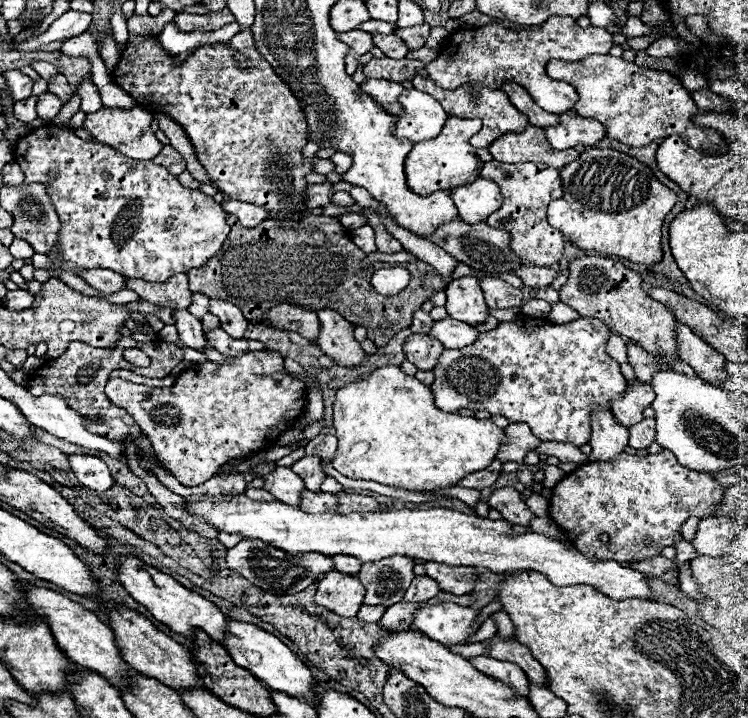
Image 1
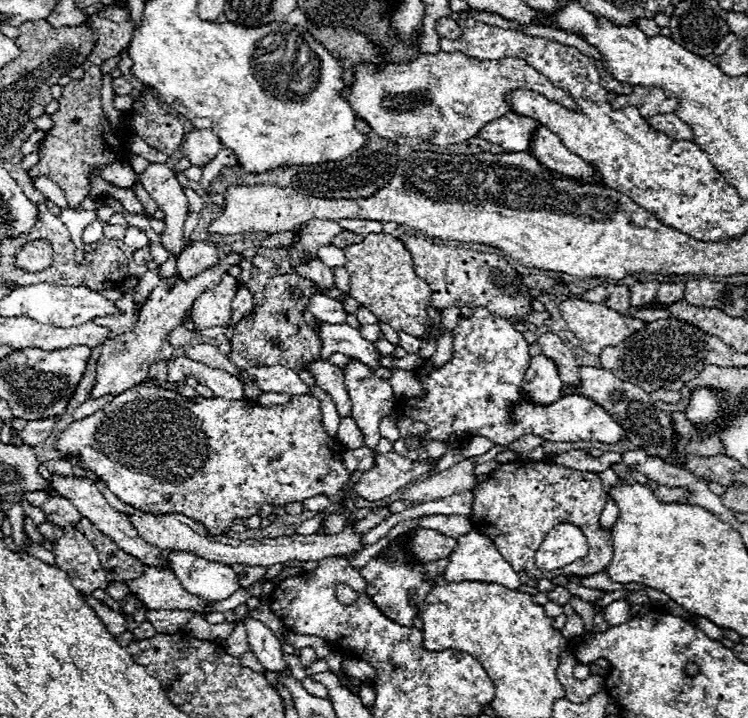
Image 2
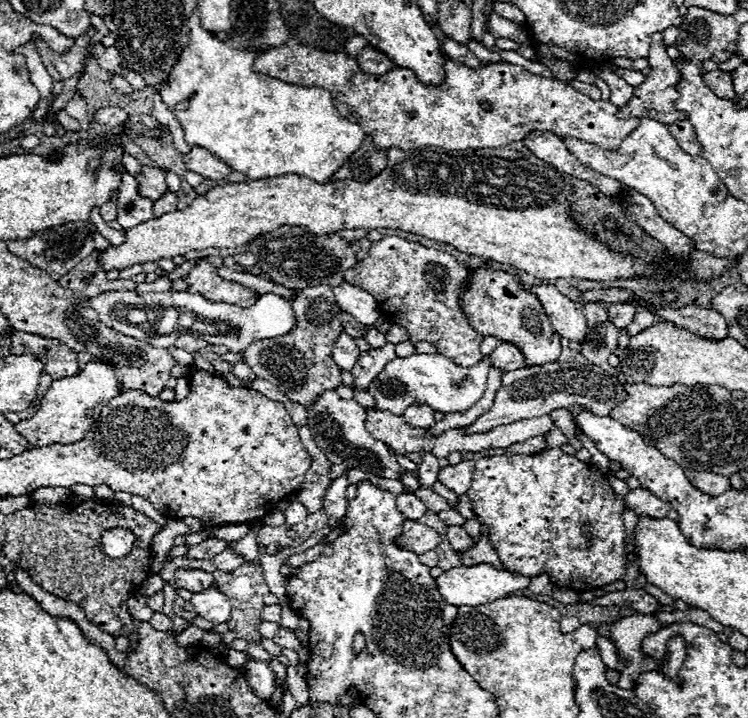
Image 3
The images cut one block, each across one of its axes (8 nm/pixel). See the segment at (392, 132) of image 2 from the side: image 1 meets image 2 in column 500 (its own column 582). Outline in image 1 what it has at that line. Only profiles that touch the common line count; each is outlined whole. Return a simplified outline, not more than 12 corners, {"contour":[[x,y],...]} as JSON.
{"contour":[[610,54],[550,60],[574,112],[646,146],[680,134],[706,152],[690,92]]}

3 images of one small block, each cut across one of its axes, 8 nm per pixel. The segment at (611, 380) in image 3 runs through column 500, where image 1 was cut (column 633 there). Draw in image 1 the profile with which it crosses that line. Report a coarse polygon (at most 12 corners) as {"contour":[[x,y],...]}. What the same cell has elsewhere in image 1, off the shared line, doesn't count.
{"contour":[[634,380],[610,410],[630,428],[654,400],[646,382]]}

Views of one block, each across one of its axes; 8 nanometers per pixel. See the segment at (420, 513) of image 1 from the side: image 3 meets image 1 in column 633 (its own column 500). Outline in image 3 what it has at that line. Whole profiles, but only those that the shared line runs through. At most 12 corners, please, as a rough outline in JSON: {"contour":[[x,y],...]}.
{"contour":[[486,564],[436,578],[452,606],[480,606],[528,588],[530,578]]}

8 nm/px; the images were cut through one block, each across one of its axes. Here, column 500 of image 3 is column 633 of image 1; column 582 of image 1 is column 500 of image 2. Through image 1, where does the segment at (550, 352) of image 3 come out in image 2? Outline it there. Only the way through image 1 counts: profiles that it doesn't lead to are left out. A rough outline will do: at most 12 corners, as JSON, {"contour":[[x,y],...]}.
{"contour":[[398,236],[434,308],[522,322],[534,300],[498,254]]}

